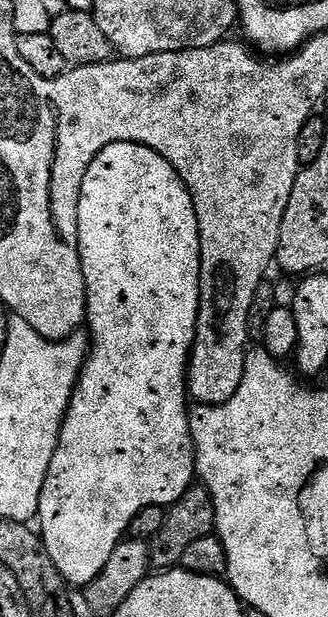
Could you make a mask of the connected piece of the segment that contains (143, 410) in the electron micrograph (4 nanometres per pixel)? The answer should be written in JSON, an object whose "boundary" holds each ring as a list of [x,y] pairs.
{"boundary":[[[114,143],[101,149],[101,153],[97,153],[97,157],[93,157],[93,165],[89,165],[89,169],[85,173],[85,181],[81,185],[81,197],[77,209],[77,229],[79,230],[81,269],[85,273],[85,289],[87,290],[86,326],[89,328],[91,349],[87,363],[79,375],[79,383],[75,387],[63,428],[59,434],[59,444],[53,453],[49,473],[45,477],[45,485],[41,489],[37,531],[43,540],[45,549],[49,549],[49,557],[53,557],[53,565],[57,565],[64,581],[72,588],[85,589],[97,578],[101,569],[105,569],[105,561],[109,561],[109,557],[113,557],[113,549],[117,549],[117,545],[123,542],[133,517],[137,517],[137,513],[141,513],[141,509],[170,507],[191,488],[197,479],[195,446],[191,436],[187,366],[195,344],[199,306],[201,305],[201,233],[197,225],[197,213],[193,209],[193,197],[181,181],[177,169],[173,169],[173,165],[169,165],[169,161],[165,157],[161,157],[161,153],[140,143]]]}

